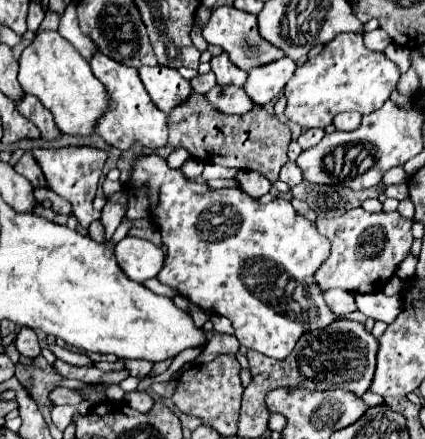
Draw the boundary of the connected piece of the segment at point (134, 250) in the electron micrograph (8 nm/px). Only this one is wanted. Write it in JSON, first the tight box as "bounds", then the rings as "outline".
{"bounds":[115,235,165,283],"outline":[[[131,235],[115,245],[115,255],[123,273],[127,273],[129,279],[139,283],[157,277],[165,259],[161,247],[157,247],[147,239],[139,239]]]}

